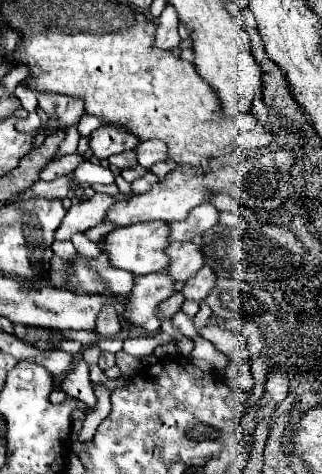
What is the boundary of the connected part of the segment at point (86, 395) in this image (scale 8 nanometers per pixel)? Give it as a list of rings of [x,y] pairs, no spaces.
[[[79,358],[71,372],[65,376],[65,380],[61,382],[61,390],[69,396],[75,396],[79,400],[83,400],[91,410],[95,408],[97,404],[97,398],[95,398],[95,392],[91,388],[91,380],[89,380],[89,366],[83,358]]]

